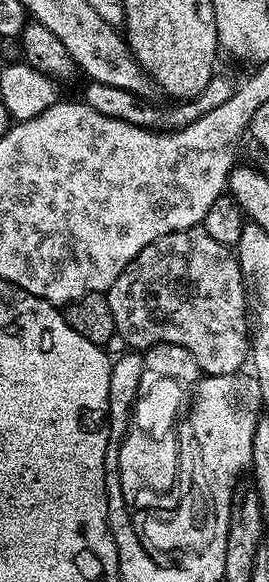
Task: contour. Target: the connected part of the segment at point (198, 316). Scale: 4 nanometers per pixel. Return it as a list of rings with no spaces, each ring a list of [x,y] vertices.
[[[202,227],[162,235],[162,239],[154,239],[154,243],[150,243],[150,247],[142,247],[142,251],[138,251],[138,255],[124,268],[122,275],[118,275],[118,279],[114,279],[106,296],[110,303],[110,312],[114,315],[116,332],[122,335],[122,339],[126,339],[129,350],[143,351],[162,343],[174,343],[174,347],[186,347],[186,351],[190,351],[190,355],[194,355],[194,359],[198,359],[198,367],[201,374],[204,375],[239,374],[240,368],[249,360],[250,310],[248,294],[244,291],[244,276],[240,270],[240,263],[236,259],[235,252],[229,246],[218,243],[218,239],[212,238],[211,235],[206,235],[206,231]]]

